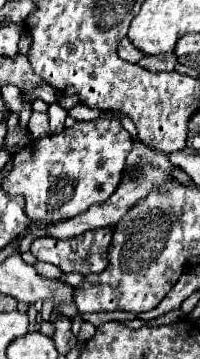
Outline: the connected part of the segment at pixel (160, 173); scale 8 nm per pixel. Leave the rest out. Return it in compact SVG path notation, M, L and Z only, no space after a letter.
M133 139L133 149L131 153L127 155L127 165L123 169L123 179L117 187L117 191L105 201L105 203L99 203L99 205L91 205L85 213L73 217L73 219L67 219L67 221L59 221L59 223L33 223L31 227L37 227L33 233L27 233L23 239L21 239L21 253L23 251L29 251L31 243L35 237L39 235L49 235L49 237L57 237L57 239L67 239L67 237L77 237L77 235L83 235L85 231L91 231L91 229L99 229L99 227L113 227L117 225L117 221L121 221L121 217L125 217L125 213L137 205L137 201L149 197L149 193L155 189L155 187L161 187L165 181L171 181L173 179L173 171L177 171L177 167L169 161L169 153L161 153L157 149L153 149L151 145L145 145L143 141Z

